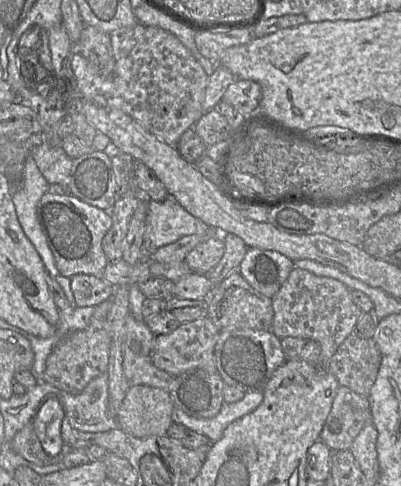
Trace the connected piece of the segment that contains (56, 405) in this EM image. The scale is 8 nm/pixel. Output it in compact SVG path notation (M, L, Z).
M56 398L42 403L33 418L33 427L45 452L49 456L60 457L64 453L61 424L65 412Z

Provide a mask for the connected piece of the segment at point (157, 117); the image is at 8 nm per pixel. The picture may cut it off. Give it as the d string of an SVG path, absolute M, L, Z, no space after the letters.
M137 23L110 35L115 58L110 76L98 73L90 62L74 51L71 67L82 97L101 107L129 115L166 144L177 147L182 134L202 116L209 76L190 51L171 33Z

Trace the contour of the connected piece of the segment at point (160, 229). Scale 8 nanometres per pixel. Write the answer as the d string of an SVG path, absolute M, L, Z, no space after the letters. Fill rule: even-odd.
M173 197L161 202L149 201L142 259L177 240L208 230L206 224L188 213Z

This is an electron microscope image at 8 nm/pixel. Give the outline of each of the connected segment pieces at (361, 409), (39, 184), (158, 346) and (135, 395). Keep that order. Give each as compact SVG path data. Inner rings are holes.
M340 386L320 433L320 441L332 451L349 450L359 432L371 424L368 397Z
M29 156L25 162L21 180L11 184L11 197L25 235L40 255L48 274L51 278L56 279L59 271L37 217L38 202L45 193L50 191L49 186L36 162Z
M199 318L191 322L180 323L171 333L155 336L150 359L154 366L170 374L178 376L188 370L202 368L207 371L218 371L214 350L219 329L209 318Z
M147 385L131 387L117 412L119 428L137 438L167 435L173 422L169 391Z

